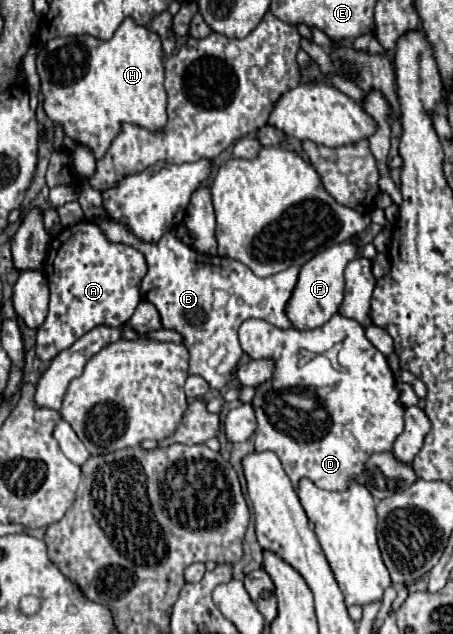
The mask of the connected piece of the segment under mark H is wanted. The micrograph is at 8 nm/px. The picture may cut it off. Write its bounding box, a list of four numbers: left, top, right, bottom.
[36,18,168,160]

